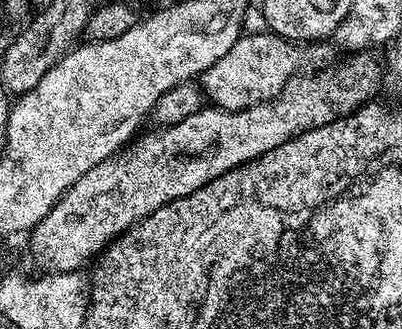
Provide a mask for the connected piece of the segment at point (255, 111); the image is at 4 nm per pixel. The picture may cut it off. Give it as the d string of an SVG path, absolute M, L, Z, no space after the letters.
M363 56L348 58L351 59L347 65L341 65L339 70L323 70L320 74L309 75L308 78L292 78L286 90L274 102L262 102L244 110L220 110L214 104L208 105L193 116L185 116L181 124L162 127L155 132L159 134L144 133L130 148L89 168L89 172L85 172L81 180L74 182L57 200L55 207L30 231L32 260L43 272L66 274L78 271L79 265L86 258L94 259L108 243L124 234L136 222L142 222L157 208L197 192L197 188L209 184L214 178L220 178L236 166L252 162L265 152L285 144L297 134L303 134L315 126L326 126L327 123L335 121L337 116L346 116L358 110L368 100L374 99L371 97L383 78L383 72L385 76L385 70L375 62L366 62L363 59L366 57Z

